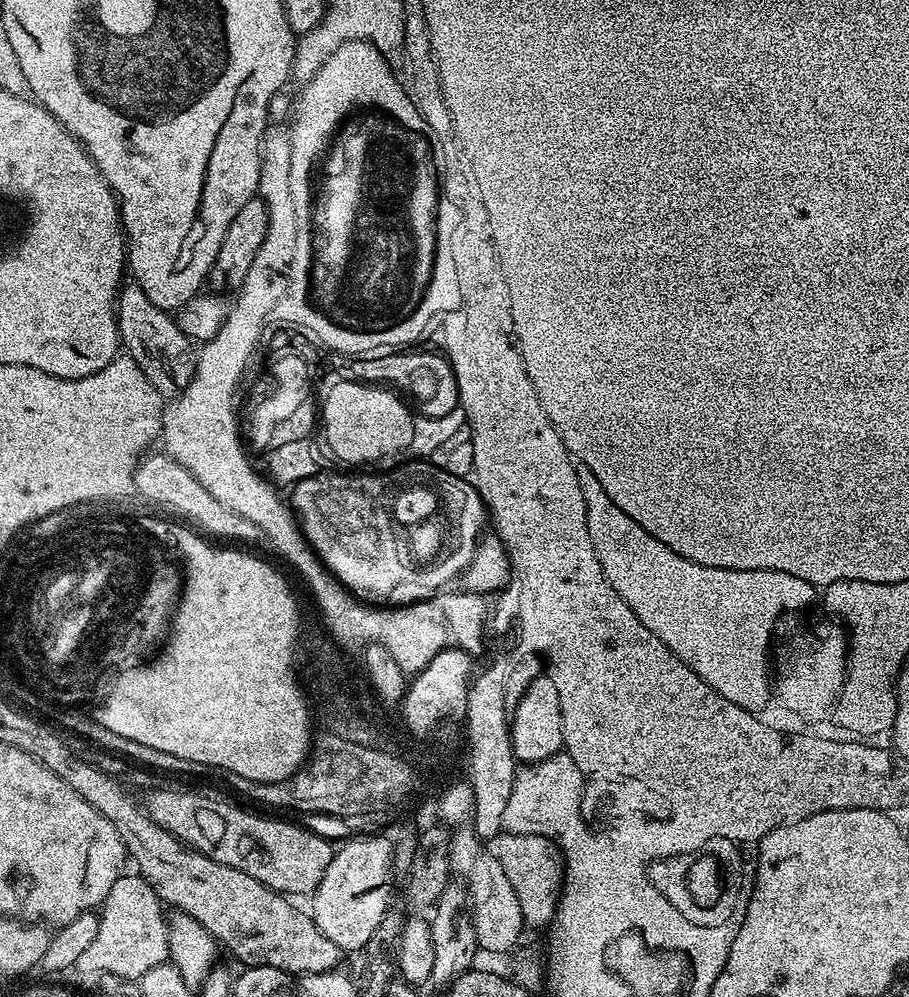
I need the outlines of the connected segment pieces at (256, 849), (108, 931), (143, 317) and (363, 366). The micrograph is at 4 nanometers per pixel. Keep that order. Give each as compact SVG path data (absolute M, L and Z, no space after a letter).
M160 786L158 798L158 826L183 844L188 845L214 862L242 870L273 892L289 897L307 897L316 891L326 866L332 861L333 845L327 839L312 833L299 823L259 816L232 800L207 796L204 792L190 792L170 786Z
M130 872L122 874L115 880L99 909L99 928L94 940L90 942L85 953L82 954L80 966L92 973L110 973L118 975L128 981L139 981L139 978L148 969L165 963L168 955L168 938L165 917L160 914L162 904L152 887L144 880L143 876Z
M124 282L116 293L116 325L123 351L138 362L142 374L150 378L154 390L158 390L164 398L179 396L194 374L197 353L193 341L176 325L175 319L165 309L154 306L142 286Z
M397 350L393 356L353 359L345 366L343 375L351 381L367 382L369 385L398 386L401 393L406 392L416 402L417 413L421 416L434 418L450 414L459 407L457 378L452 365L441 353L412 351L416 350Z

